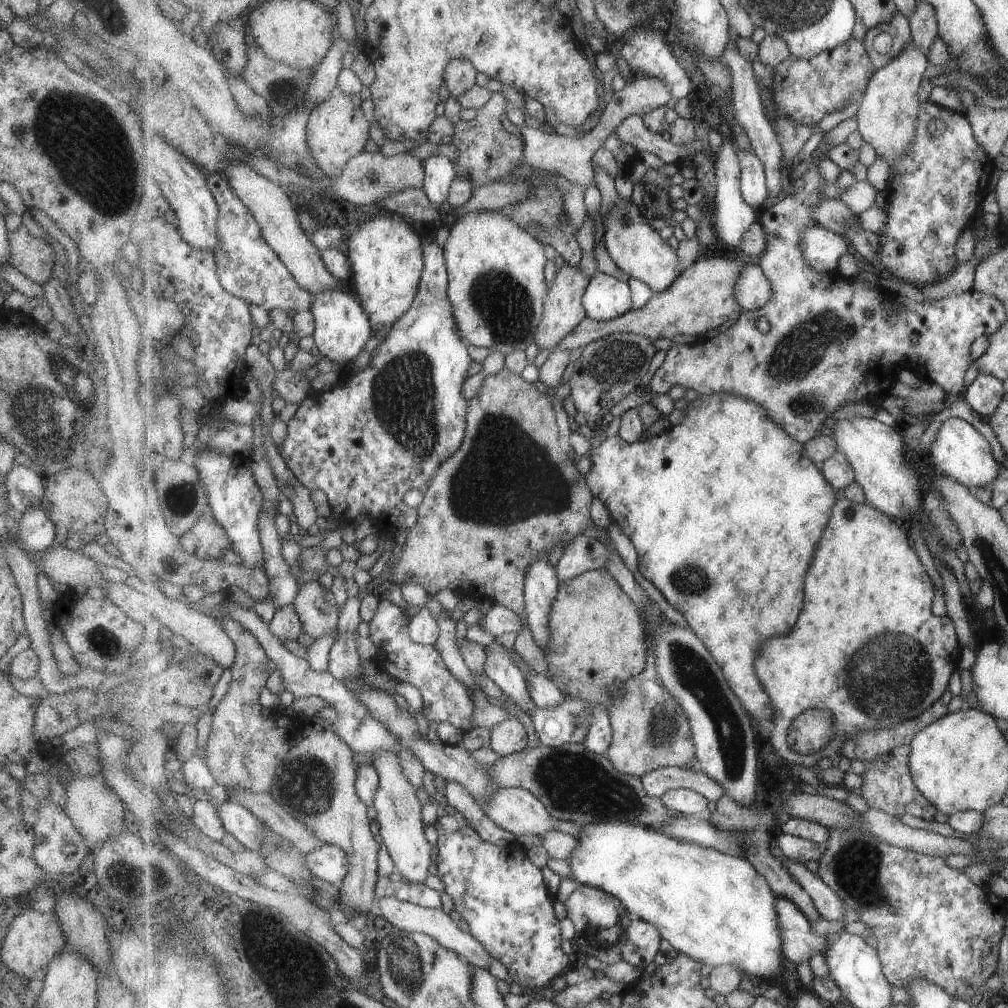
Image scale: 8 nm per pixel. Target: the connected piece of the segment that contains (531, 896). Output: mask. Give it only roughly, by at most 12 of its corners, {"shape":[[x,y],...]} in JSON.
{"shape":[[434,823],[437,876],[470,933],[533,991],[568,970],[542,868]]}

